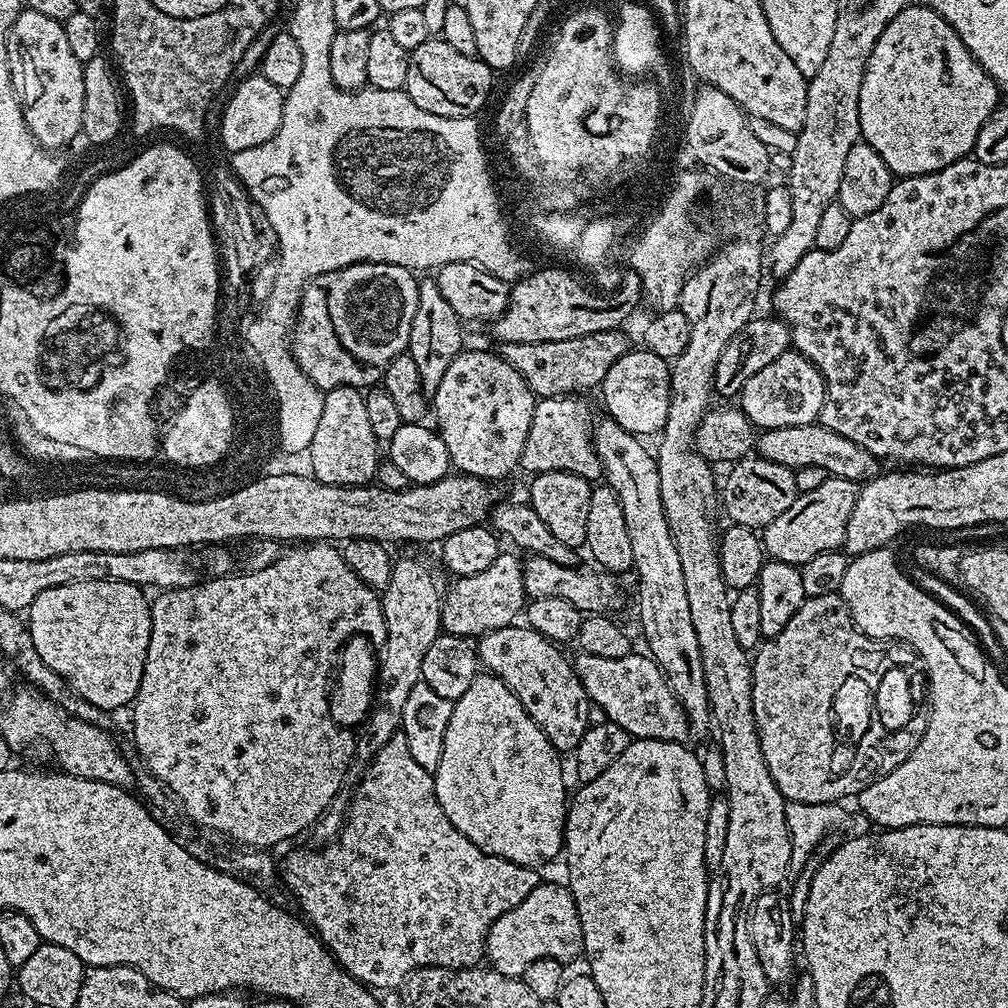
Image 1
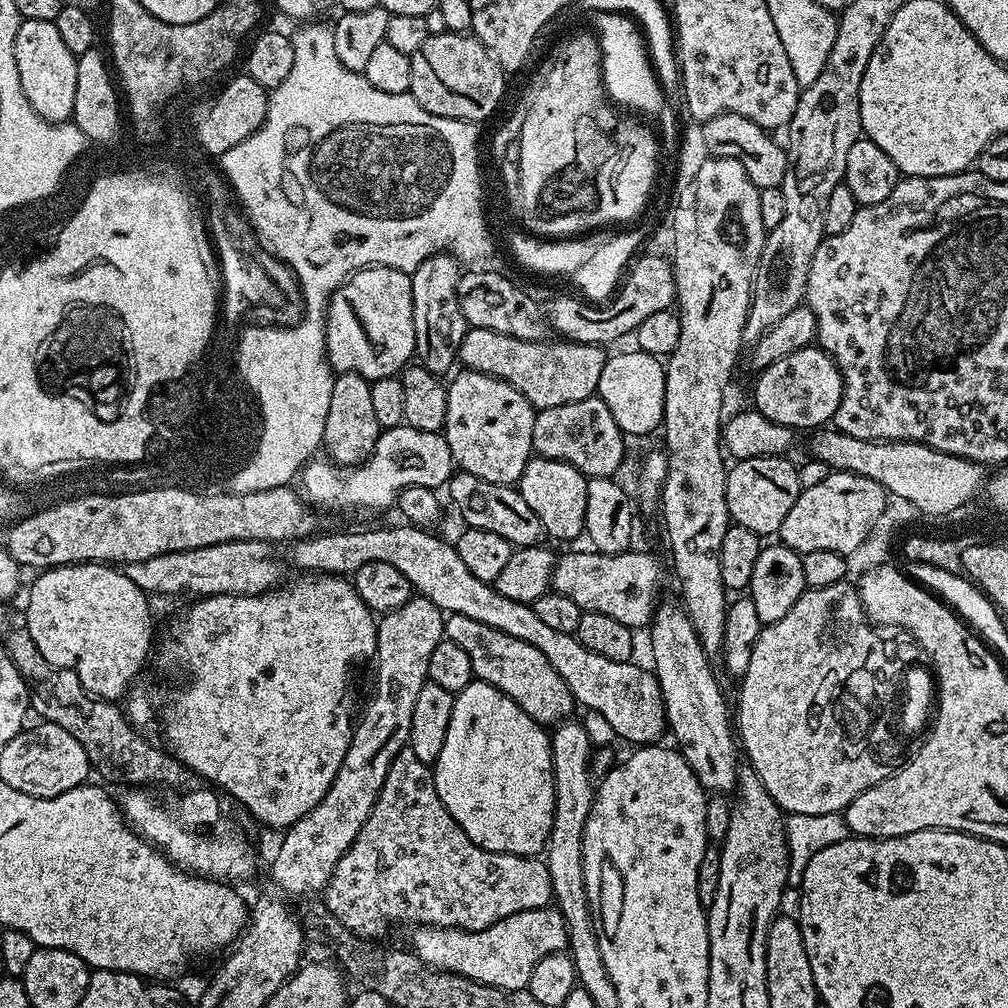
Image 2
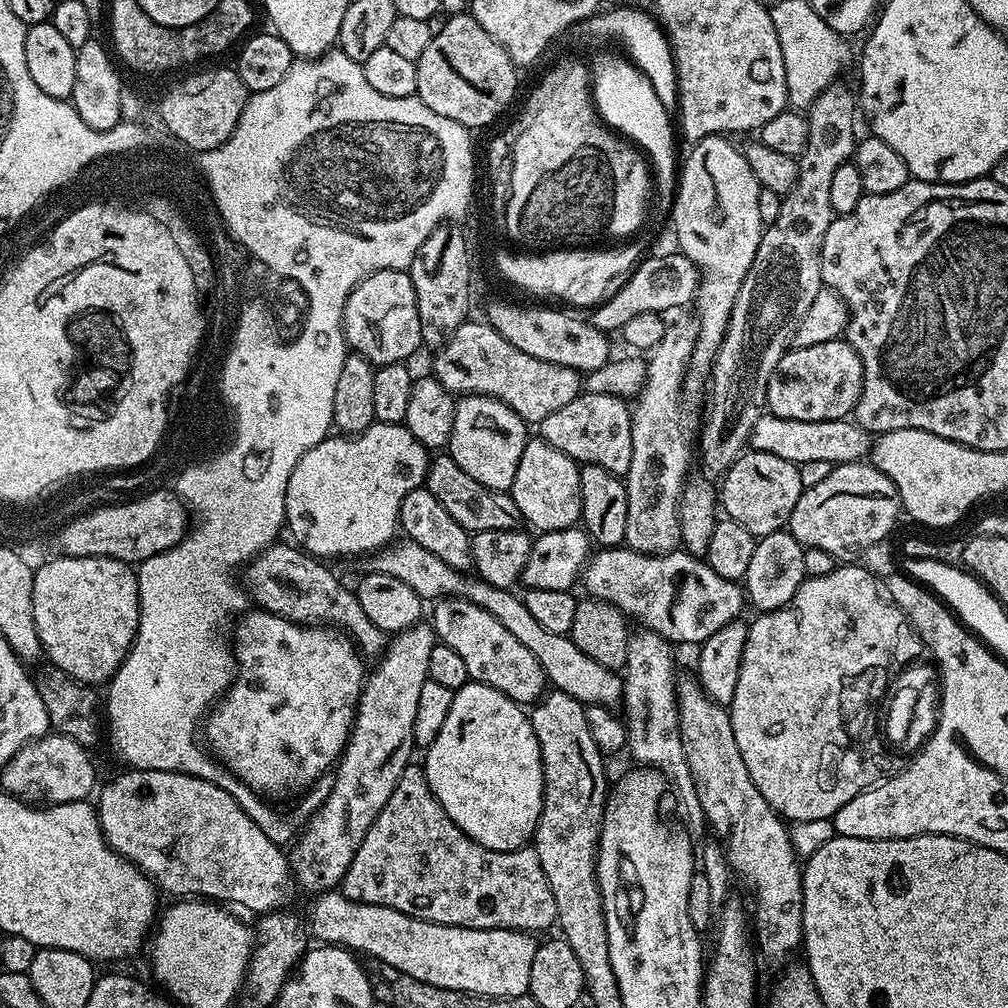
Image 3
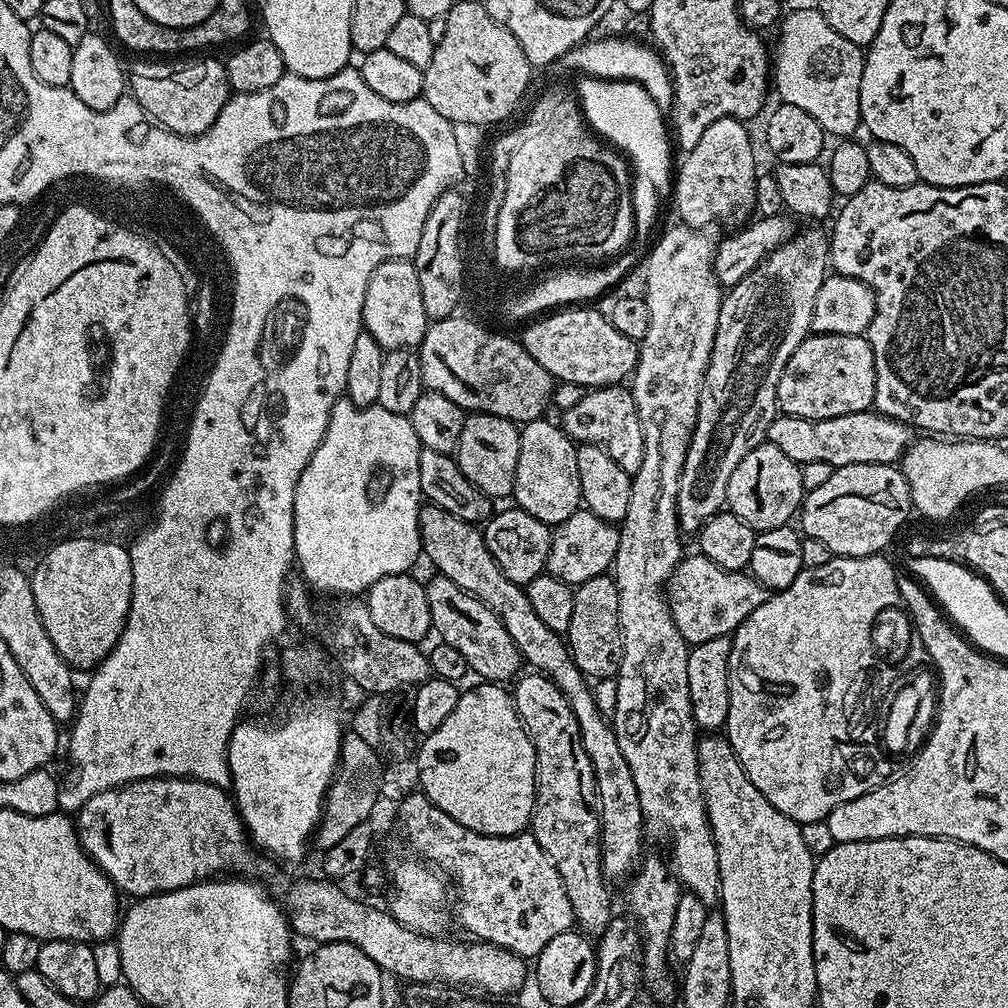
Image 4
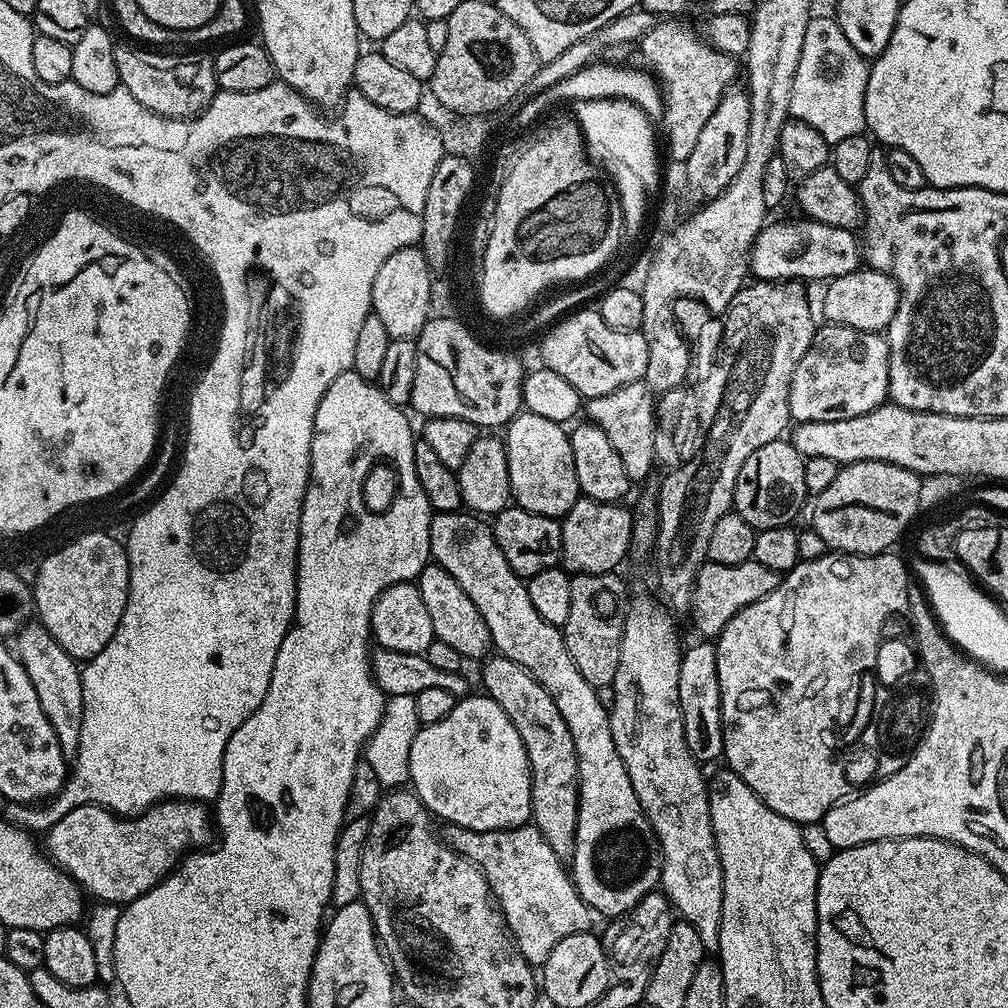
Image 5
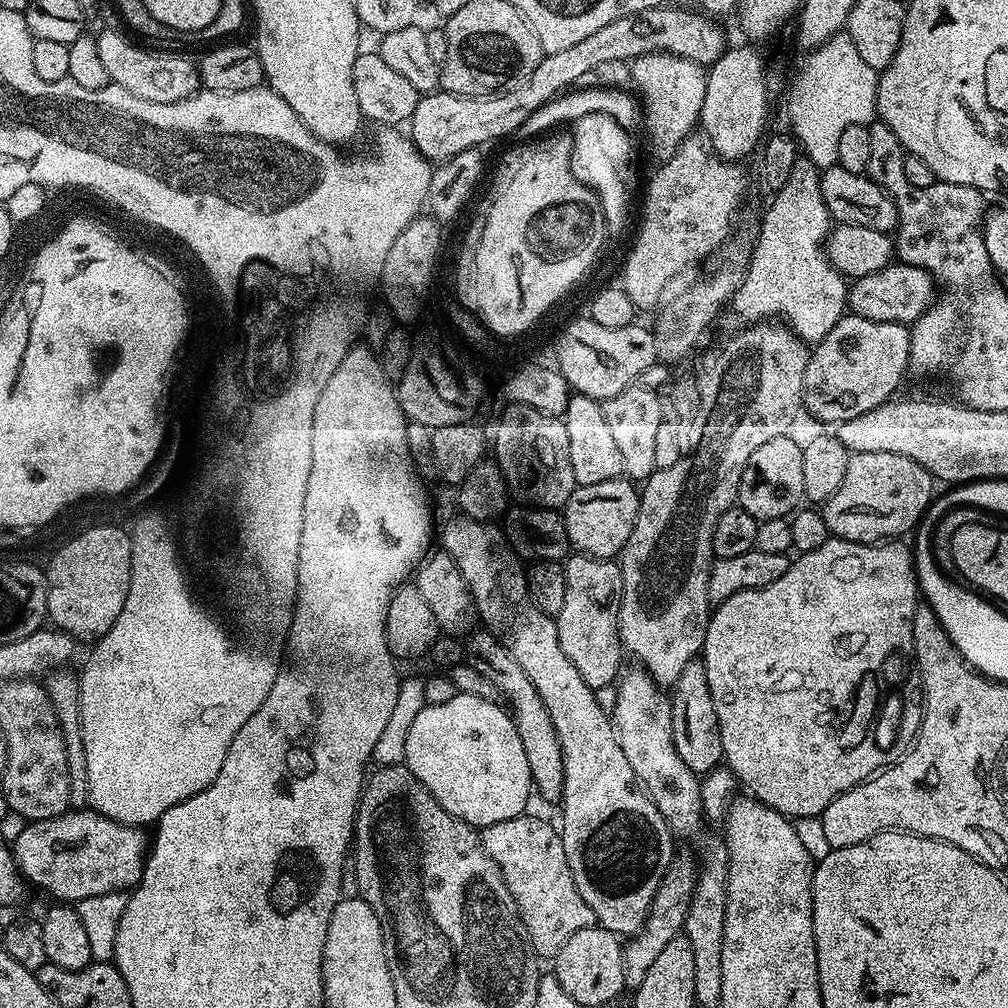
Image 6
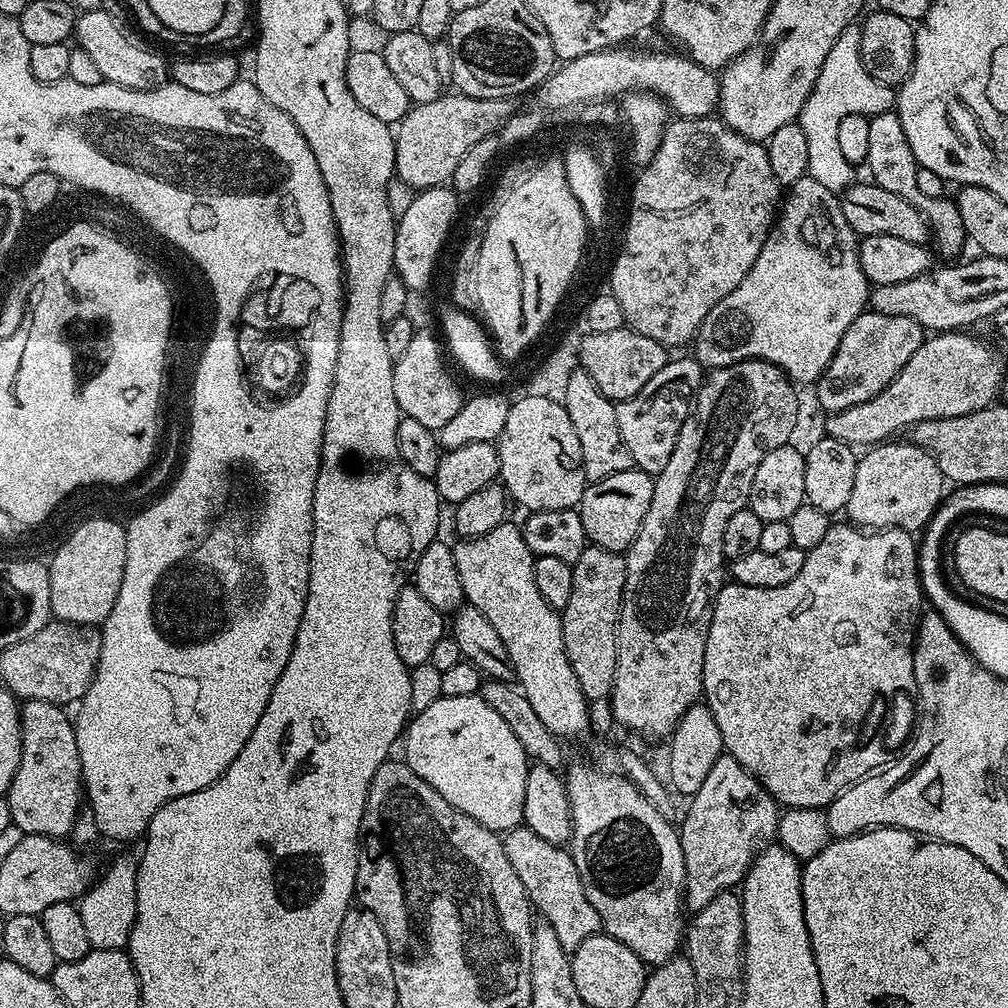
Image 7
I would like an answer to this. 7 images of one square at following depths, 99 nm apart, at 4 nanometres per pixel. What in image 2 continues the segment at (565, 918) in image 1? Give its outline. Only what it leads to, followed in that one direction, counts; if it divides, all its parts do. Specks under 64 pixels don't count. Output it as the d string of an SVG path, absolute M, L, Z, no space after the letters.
M554 906L510 914L510 918L502 918L490 927L477 932L431 926L416 926L411 931L411 951L416 953L416 957L423 964L507 992L527 989L534 966L542 962L546 954L563 952L568 947L568 931L564 915Z

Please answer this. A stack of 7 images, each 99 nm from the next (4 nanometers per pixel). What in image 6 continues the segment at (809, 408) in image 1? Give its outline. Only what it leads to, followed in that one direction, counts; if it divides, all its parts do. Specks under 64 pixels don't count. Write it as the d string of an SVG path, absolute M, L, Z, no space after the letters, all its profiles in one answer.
M844 315L808 357L804 398L813 400L813 418L839 426L893 399L899 393L896 391L904 372L909 371L911 337L911 331L903 324L876 324L861 316Z

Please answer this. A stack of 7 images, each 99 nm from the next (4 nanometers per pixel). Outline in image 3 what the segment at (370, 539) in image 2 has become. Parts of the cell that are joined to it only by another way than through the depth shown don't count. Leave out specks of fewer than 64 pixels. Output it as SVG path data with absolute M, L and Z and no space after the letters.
M407 538L393 541L387 547L366 556L359 564L361 573L382 573L393 575L410 586L422 600L443 599L445 596L461 596L464 600L482 606L497 618L510 634L517 638L535 657L539 659L549 683L559 692L570 694L584 705L601 704L611 707L623 699L623 679L619 673L582 653L569 635L551 634L542 628L530 615L523 599L509 589L490 586L485 580L472 574L465 574L447 566L442 558L431 554L424 546Z

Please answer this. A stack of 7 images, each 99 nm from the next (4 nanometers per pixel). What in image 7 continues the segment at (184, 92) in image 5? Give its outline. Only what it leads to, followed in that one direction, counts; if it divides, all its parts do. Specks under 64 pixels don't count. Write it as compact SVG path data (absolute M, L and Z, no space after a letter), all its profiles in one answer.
M103 7L89 12L80 12L76 17L74 33L75 47L86 50L86 54L102 70L104 80L109 84L126 86L134 90L149 92L165 83L170 76L169 61L164 61L152 48L139 44L134 37L128 36L124 28L116 28L116 20Z

